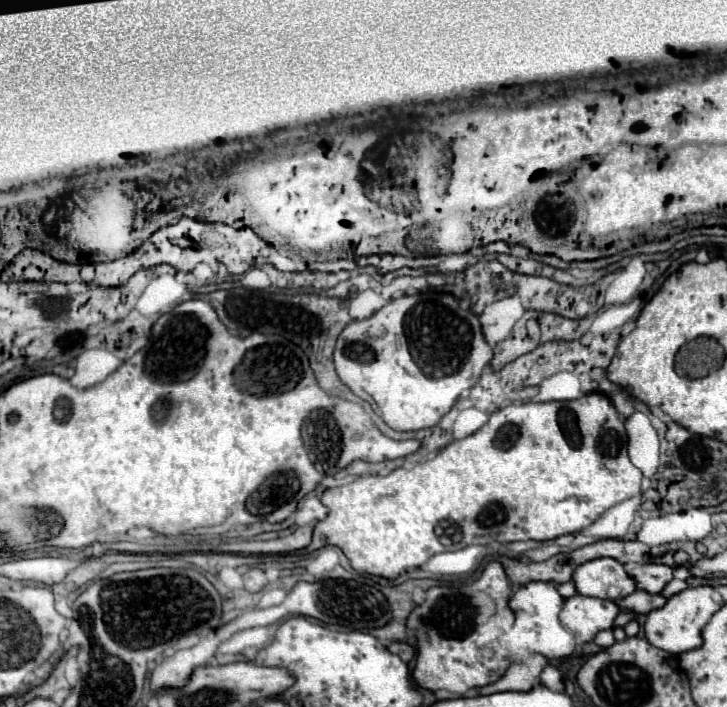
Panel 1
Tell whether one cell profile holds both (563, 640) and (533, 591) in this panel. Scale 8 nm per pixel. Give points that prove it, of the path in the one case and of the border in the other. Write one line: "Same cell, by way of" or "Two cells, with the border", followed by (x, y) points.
Same cell, by way of (548, 616)

